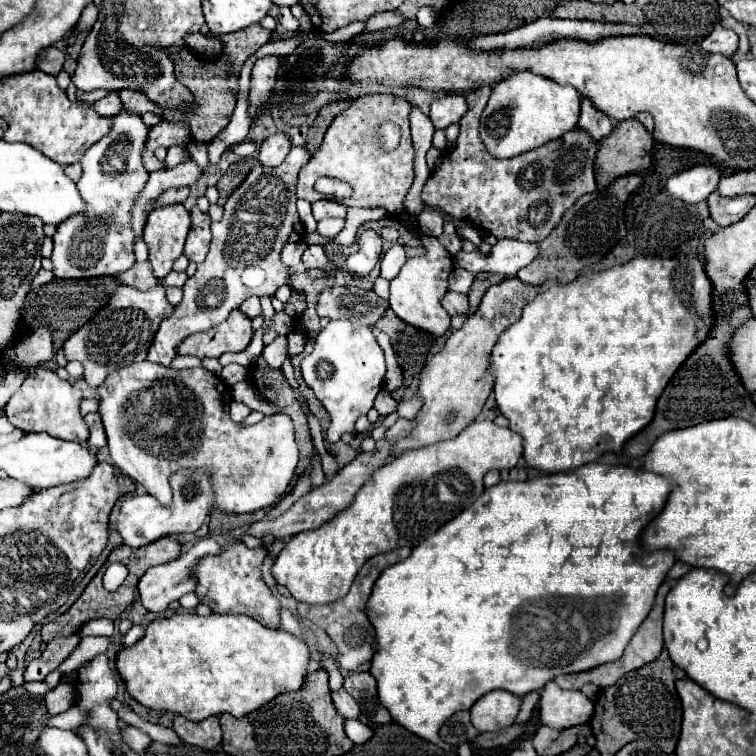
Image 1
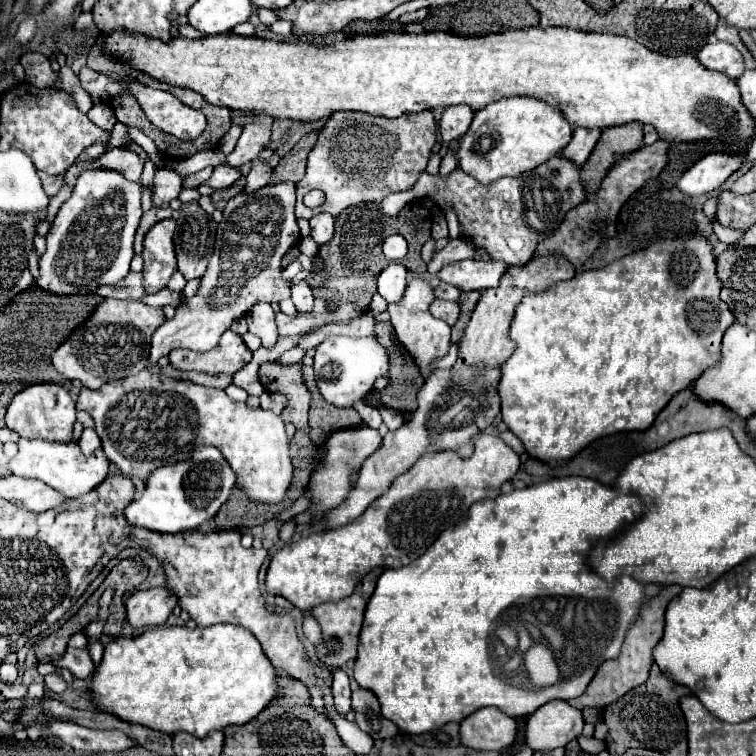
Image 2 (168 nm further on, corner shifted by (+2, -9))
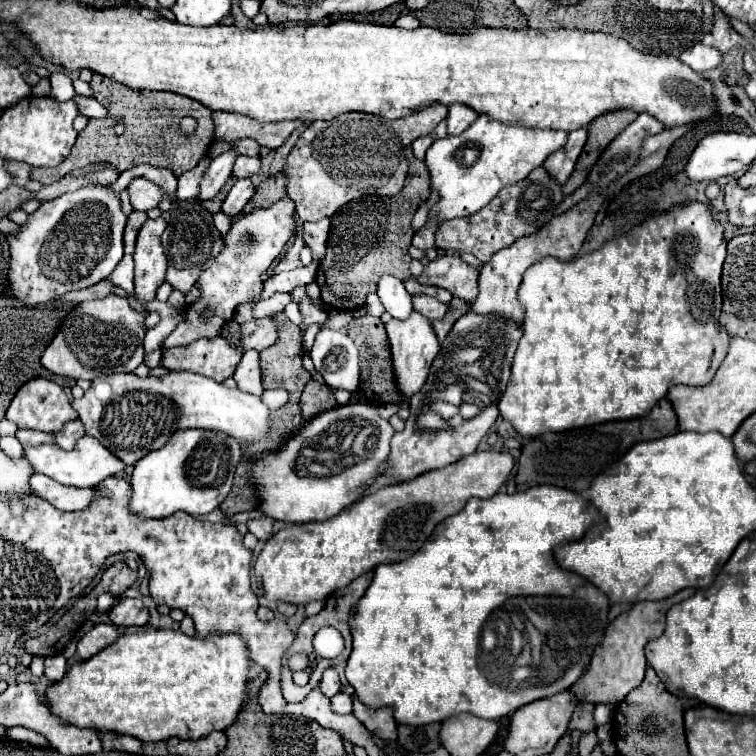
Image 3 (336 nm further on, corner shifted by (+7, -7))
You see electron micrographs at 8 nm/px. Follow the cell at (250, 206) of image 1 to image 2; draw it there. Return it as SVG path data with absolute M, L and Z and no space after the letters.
M278 182L260 188L256 194L242 192L228 200L224 208L224 224L218 224L214 254L210 256L206 274L200 278L200 286L196 296L186 298L178 308L172 320L166 320L152 336L150 348L150 366L156 366L162 356L168 356L176 348L188 348L196 352L212 350L220 336L232 326L234 320L242 318L256 302L280 302L290 298L290 284L282 278L282 256L300 240L300 230L294 214L296 204L296 186L292 182Z

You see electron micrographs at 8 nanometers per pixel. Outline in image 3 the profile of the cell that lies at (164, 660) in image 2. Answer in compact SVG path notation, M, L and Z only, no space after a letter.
M145 630L141 634L123 634L115 644L107 646L103 652L95 654L89 660L81 660L75 662L67 674L63 676L63 680L53 682L47 688L45 694L45 704L49 706L49 710L59 716L59 720L63 724L69 726L77 726L77 728L91 728L91 730L99 730L99 732L115 732L115 734L123 734L123 736L133 736L141 742L159 742L159 740L169 740L173 736L183 738L183 740L199 740L215 730L225 730L235 722L235 716L239 714L239 708L243 706L245 700L245 686L247 686L247 670L249 670L249 662L251 658L247 656L247 646L243 644L243 640L235 634L227 634L227 636L209 636L209 638L189 638L183 636L183 632L179 630Z

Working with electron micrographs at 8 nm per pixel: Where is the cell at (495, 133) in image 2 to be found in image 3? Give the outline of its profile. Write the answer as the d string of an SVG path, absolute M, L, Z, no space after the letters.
M483 114L477 118L475 126L469 126L463 134L435 140L425 156L431 192L437 192L439 196L429 210L429 220L441 224L451 218L465 218L479 212L503 186L527 178L531 170L541 166L549 154L563 148L565 142L567 132L563 130L523 128L517 124L509 126Z

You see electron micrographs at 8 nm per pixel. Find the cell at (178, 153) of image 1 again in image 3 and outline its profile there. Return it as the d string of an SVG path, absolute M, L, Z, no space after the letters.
M145 178L131 180L127 190L129 190L129 200L131 200L133 210L143 210L143 212L157 208L161 194L163 194L161 188L157 188L153 182L149 182Z

